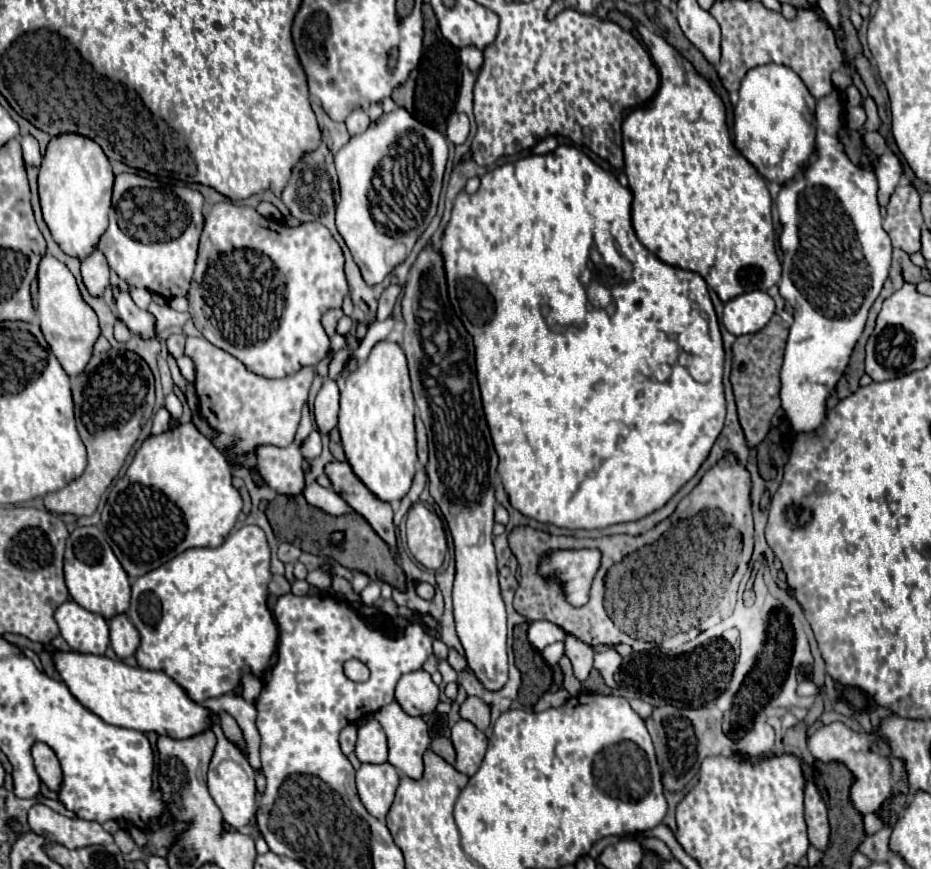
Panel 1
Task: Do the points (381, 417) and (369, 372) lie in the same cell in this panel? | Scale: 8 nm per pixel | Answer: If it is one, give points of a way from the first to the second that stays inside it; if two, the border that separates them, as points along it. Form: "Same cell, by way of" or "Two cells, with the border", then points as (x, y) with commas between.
Same cell, by way of (379, 396)

